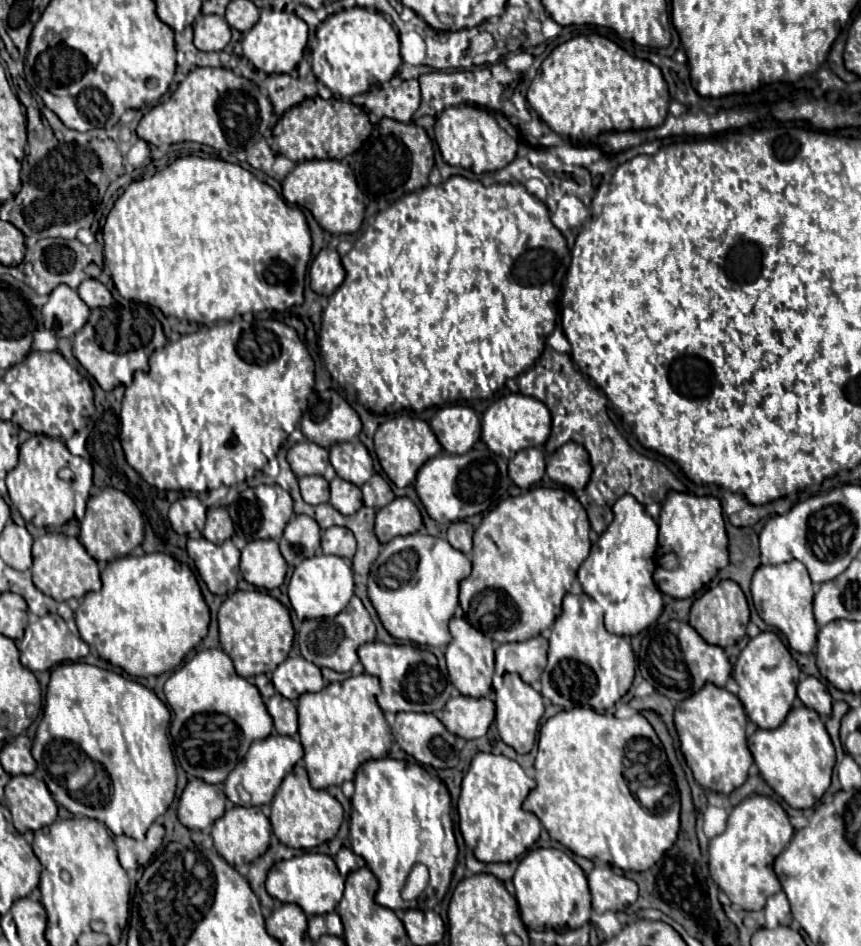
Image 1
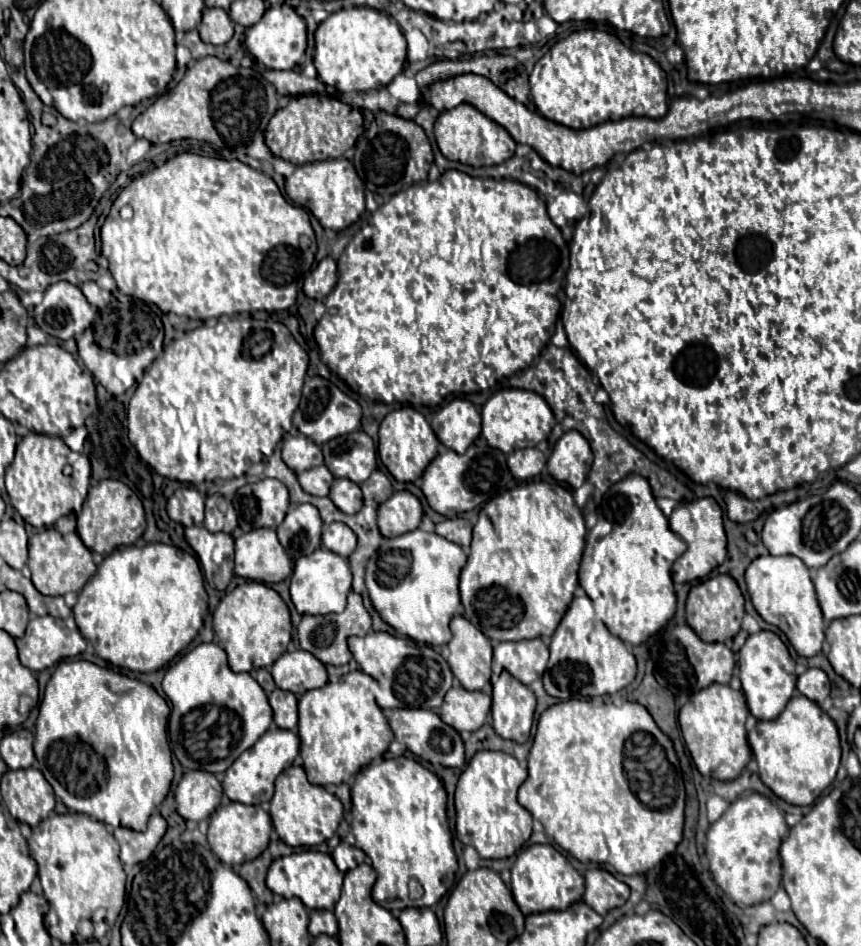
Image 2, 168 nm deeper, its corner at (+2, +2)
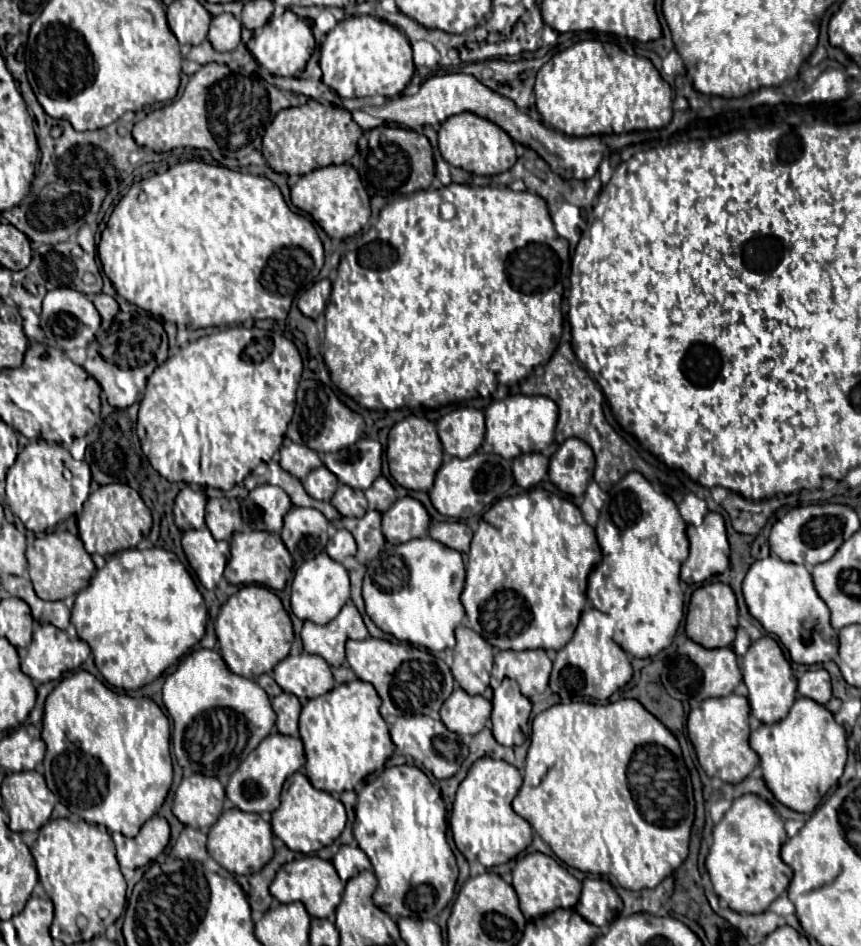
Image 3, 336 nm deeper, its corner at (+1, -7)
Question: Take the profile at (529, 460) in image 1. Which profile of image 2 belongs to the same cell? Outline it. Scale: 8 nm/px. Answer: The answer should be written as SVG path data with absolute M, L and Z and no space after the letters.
M523 448L523 450L515 450L513 454L509 454L507 462L509 462L511 474L517 480L529 480L545 468L547 458L539 448Z

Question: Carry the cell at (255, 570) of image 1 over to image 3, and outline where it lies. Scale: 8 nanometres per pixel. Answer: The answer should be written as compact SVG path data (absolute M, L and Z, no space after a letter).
M236 533L230 543L230 561L226 565L224 577L232 585L262 585L266 589L284 589L288 579L292 577L292 557L286 551L278 533Z

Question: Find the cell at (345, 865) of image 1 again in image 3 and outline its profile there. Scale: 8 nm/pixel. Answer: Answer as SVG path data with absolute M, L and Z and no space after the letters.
M356 840L351 844L342 846L334 856L332 863L344 882L357 875L360 871L372 869L370 860L358 847Z

